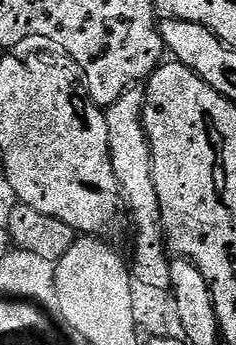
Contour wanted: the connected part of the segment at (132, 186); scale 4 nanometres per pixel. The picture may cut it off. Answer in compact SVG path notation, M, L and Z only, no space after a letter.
M136 85L130 87L123 96L121 96L113 106L106 108L107 124L109 125L109 147L111 156L113 157L113 167L119 178L119 186L122 194L125 196L125 203L131 206L131 219L135 222L135 263L133 259L133 279L134 282L140 282L144 285L153 285L154 288L171 290L171 278L169 277L169 269L171 268L172 256L169 254L167 245L167 234L163 231L163 222L161 221L161 205L157 199L157 185L153 183L153 161L151 160L151 142L147 139L147 130L143 127L143 103L147 100L146 90L142 86Z

